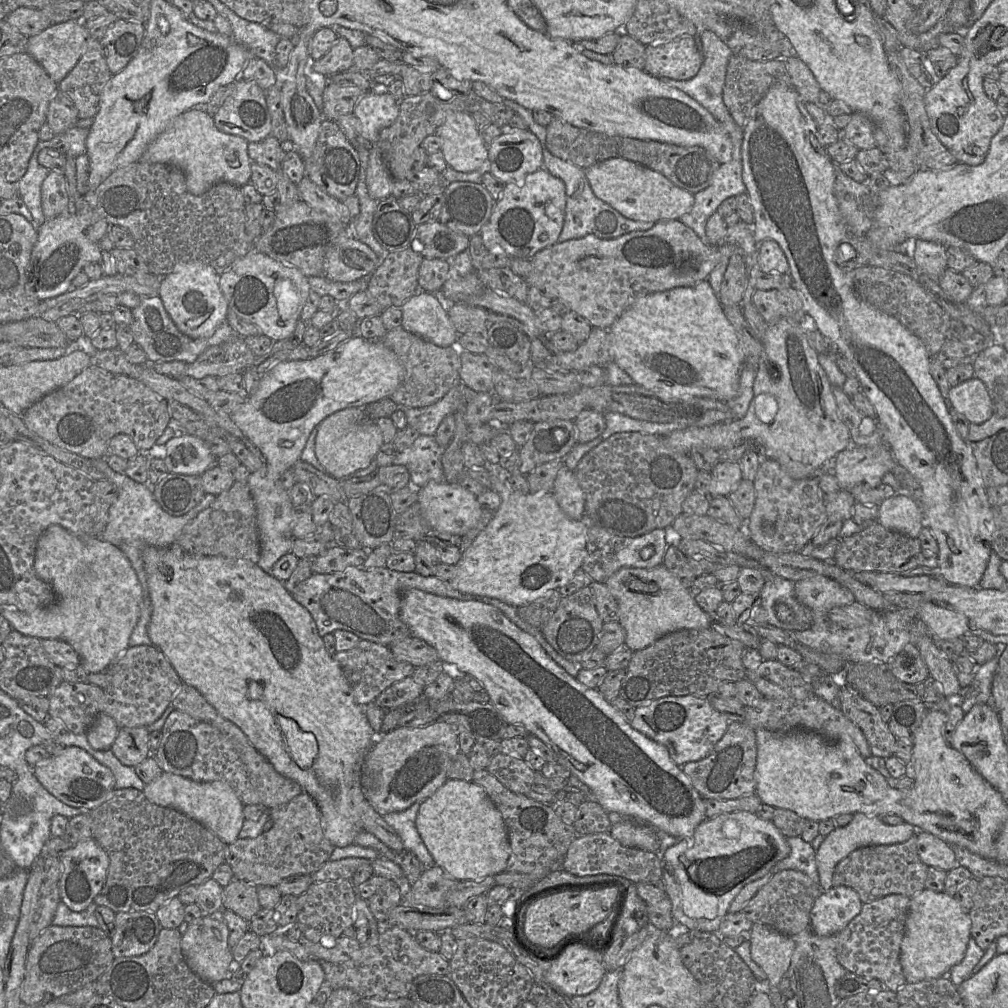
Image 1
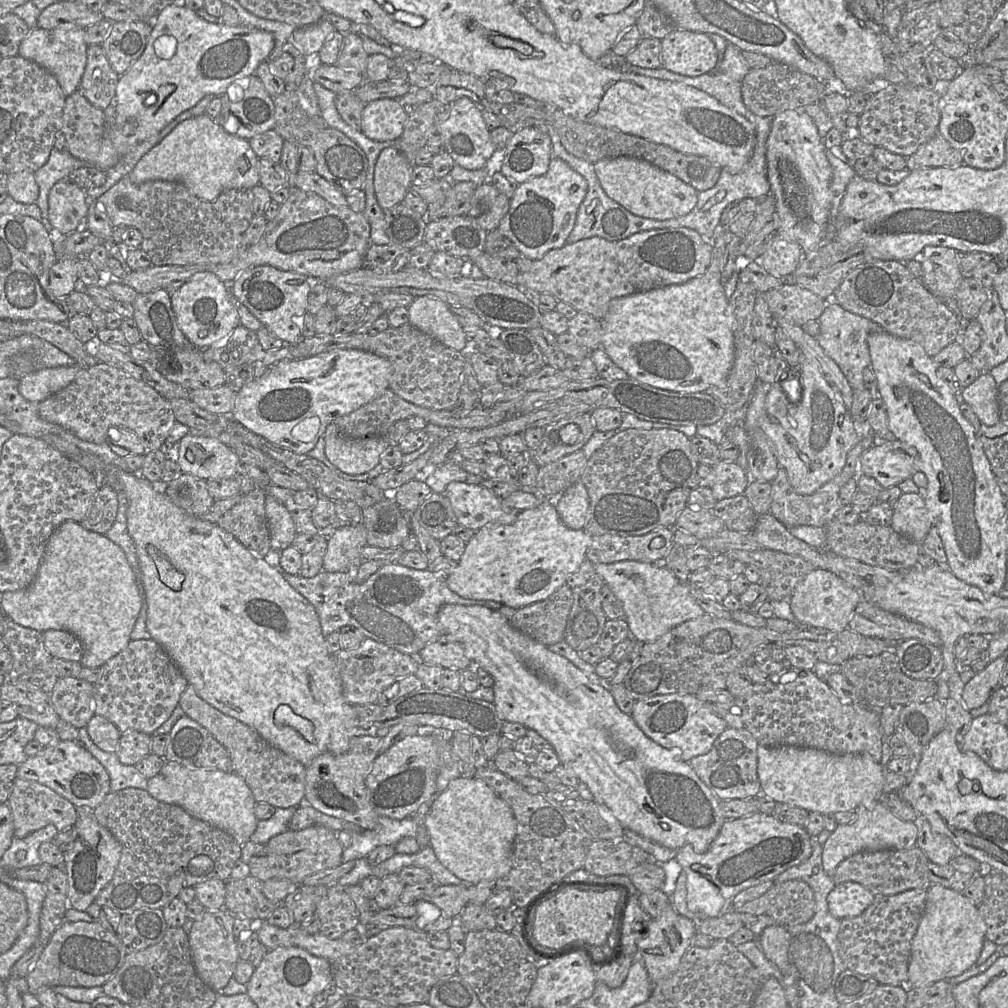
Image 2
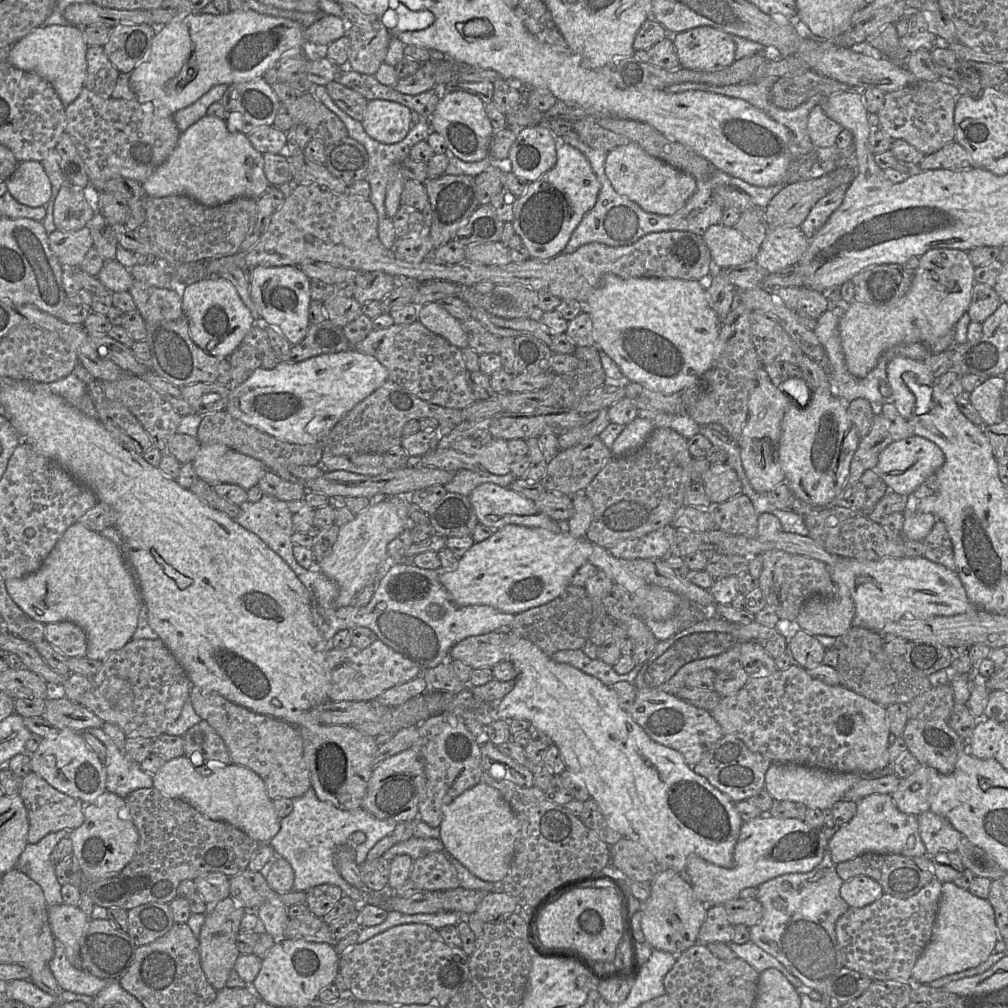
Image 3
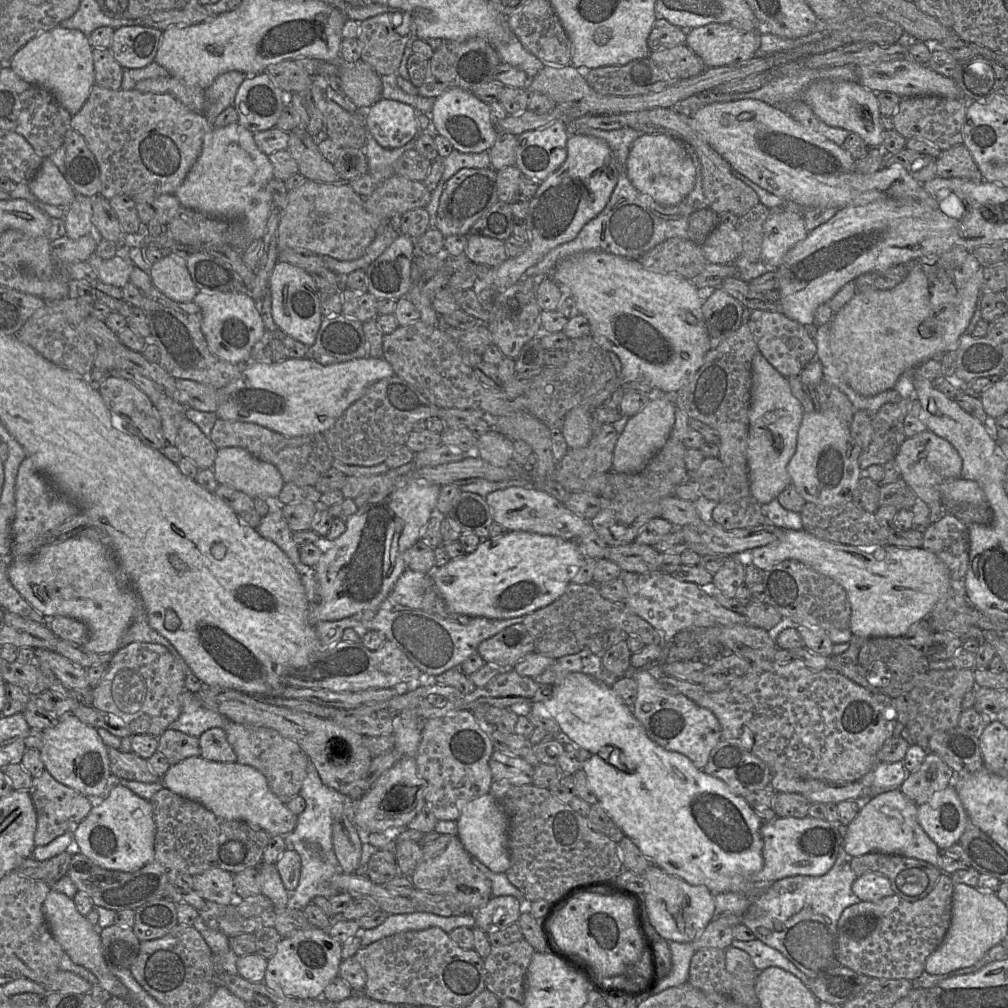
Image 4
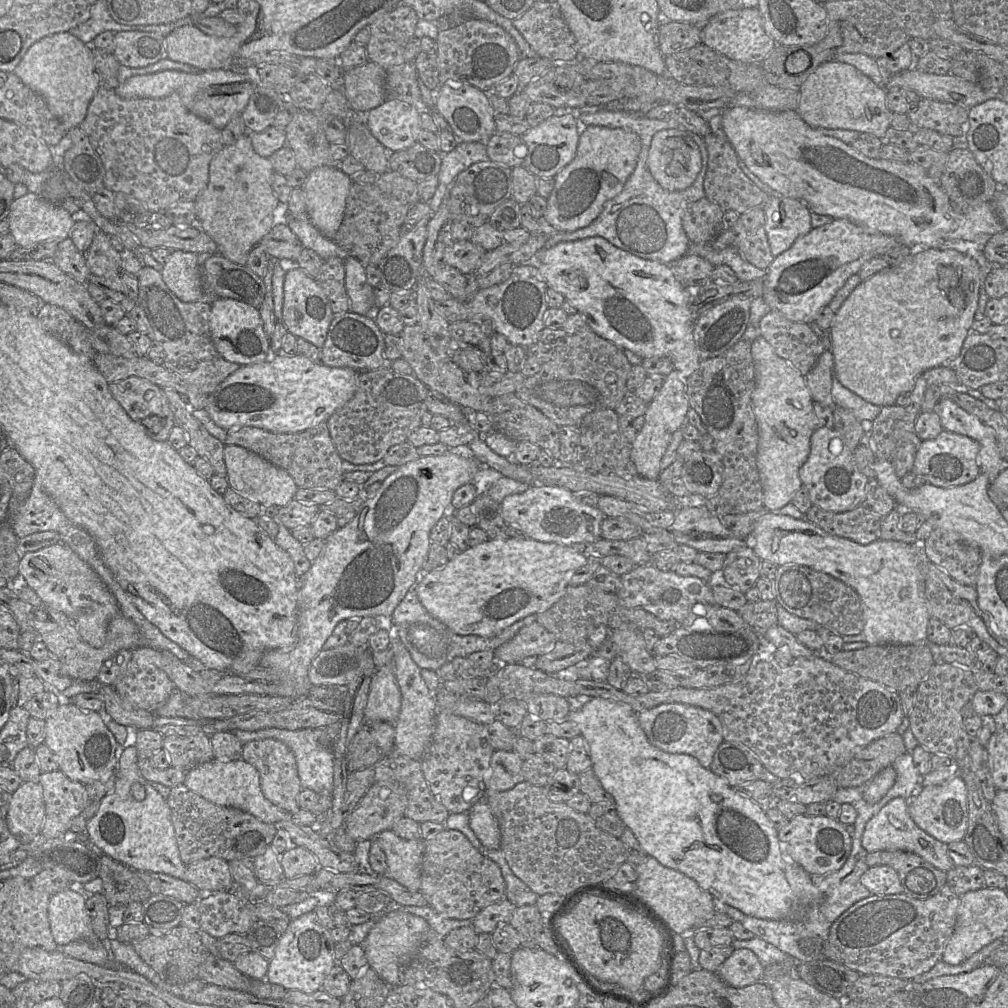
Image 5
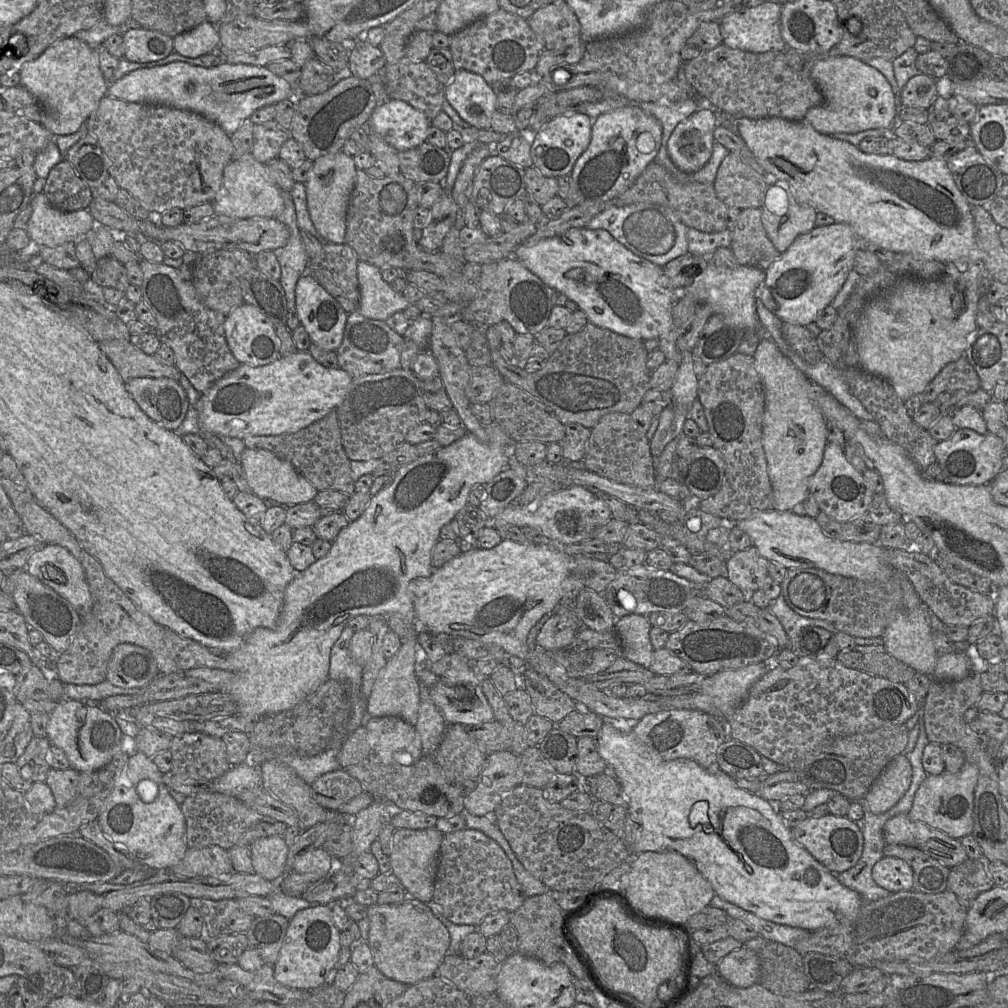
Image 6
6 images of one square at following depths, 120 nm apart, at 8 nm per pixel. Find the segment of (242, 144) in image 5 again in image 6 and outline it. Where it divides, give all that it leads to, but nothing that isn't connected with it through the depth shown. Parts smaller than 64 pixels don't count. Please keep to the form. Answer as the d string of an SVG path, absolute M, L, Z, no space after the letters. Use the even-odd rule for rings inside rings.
M251 153L232 160L224 169L222 186L212 201L215 216L233 220L253 217L275 218L283 210L282 191L270 176L267 165L255 160Z

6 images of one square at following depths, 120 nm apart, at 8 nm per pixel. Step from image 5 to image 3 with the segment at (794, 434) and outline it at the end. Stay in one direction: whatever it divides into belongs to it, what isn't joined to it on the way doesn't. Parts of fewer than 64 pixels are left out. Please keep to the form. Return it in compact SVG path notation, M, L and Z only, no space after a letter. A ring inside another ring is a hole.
M761 365L756 372L755 385L748 400L748 416L740 437L740 456L750 484L762 494L785 482L779 459L779 441L782 419L790 402L793 400L773 385Z

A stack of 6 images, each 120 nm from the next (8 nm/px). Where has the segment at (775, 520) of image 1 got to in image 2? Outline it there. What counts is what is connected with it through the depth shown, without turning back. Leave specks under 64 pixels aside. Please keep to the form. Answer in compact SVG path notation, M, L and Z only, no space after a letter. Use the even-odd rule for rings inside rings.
M861 427L861 436L859 441L848 452L845 466L830 481L821 486L816 492L810 495L797 493L791 486L786 472L779 468L778 474L771 482L772 502L769 513L783 523L788 529L794 526L809 525L816 527L825 527L840 509L839 492L840 489L853 478L859 475L859 461L861 456L877 442L876 437L869 431L868 427Z

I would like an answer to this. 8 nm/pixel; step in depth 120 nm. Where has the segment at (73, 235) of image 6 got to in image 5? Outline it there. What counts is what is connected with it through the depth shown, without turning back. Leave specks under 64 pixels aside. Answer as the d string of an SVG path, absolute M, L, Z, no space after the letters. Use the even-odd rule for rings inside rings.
M27 193L14 199L8 216L10 234L18 247L56 241L69 237L77 219L60 205L54 205L43 197Z

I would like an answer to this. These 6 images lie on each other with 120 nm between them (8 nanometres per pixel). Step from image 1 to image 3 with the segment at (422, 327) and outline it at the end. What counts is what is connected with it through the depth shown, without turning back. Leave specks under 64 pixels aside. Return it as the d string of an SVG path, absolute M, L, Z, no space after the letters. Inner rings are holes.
M431 302L419 307L417 321L451 345L459 349L468 348L468 334L463 330L461 322L452 317L439 303Z

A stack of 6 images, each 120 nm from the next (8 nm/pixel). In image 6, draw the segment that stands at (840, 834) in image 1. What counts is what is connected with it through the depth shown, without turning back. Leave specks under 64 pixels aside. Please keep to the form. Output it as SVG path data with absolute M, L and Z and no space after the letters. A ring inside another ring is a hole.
M899 814L887 820L883 836L886 844L918 848L948 868L968 859L959 840L923 822L913 821L906 814Z

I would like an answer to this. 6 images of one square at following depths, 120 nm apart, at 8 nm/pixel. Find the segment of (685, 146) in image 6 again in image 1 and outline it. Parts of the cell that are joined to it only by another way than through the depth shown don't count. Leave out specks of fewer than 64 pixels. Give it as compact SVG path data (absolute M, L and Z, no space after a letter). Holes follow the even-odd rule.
M610 158L584 169L592 191L602 201L608 203L626 218L654 222L677 220L693 208L694 194L674 185L661 173L624 158Z

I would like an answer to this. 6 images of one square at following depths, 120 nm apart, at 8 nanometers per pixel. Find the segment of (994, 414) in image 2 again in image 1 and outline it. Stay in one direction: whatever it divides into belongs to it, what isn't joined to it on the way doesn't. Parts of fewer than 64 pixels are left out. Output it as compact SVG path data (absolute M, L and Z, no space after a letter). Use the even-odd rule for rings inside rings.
M976 377L951 387L948 401L970 423L981 424L994 414L993 395L985 383Z

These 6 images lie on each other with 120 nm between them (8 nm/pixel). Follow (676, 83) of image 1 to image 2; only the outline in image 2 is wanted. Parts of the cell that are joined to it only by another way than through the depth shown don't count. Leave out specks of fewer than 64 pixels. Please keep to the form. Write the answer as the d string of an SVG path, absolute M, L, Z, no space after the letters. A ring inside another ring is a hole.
M728 41L726 46L724 57L721 62L718 61L717 66L709 73L702 74L696 77L684 76L673 73L663 68L647 69L636 66L629 66L629 72L637 73L639 75L657 78L662 80L668 80L672 82L682 83L687 86L697 88L710 96L716 98L721 104L734 110L738 114L744 116L749 122L751 122L757 128L756 141L765 142L770 131L772 117L760 117L753 114L744 104L741 95L742 81L746 74L752 69L746 61L742 58L742 50Z

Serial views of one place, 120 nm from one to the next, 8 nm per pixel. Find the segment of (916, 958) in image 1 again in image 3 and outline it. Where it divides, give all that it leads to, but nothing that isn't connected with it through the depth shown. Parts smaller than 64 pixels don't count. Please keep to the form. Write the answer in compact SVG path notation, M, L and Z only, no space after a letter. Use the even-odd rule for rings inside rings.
M953 881L944 882L932 935L913 966L911 979L928 984L943 976L975 968L994 953L998 940L999 931L991 903Z

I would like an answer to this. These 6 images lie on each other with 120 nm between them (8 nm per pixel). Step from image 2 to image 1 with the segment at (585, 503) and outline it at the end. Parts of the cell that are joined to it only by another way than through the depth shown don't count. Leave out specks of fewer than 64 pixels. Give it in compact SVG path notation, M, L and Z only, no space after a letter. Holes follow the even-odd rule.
M563 466L557 473L552 492L568 517L574 520L584 518L585 494L574 471Z

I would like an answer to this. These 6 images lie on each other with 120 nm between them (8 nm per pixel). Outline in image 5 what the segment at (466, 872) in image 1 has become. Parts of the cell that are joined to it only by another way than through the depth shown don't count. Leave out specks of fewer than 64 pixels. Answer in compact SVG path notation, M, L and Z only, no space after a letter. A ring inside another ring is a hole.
M487 799L476 802L468 811L469 825L481 844L492 850L501 847L501 830L496 816L493 814Z

